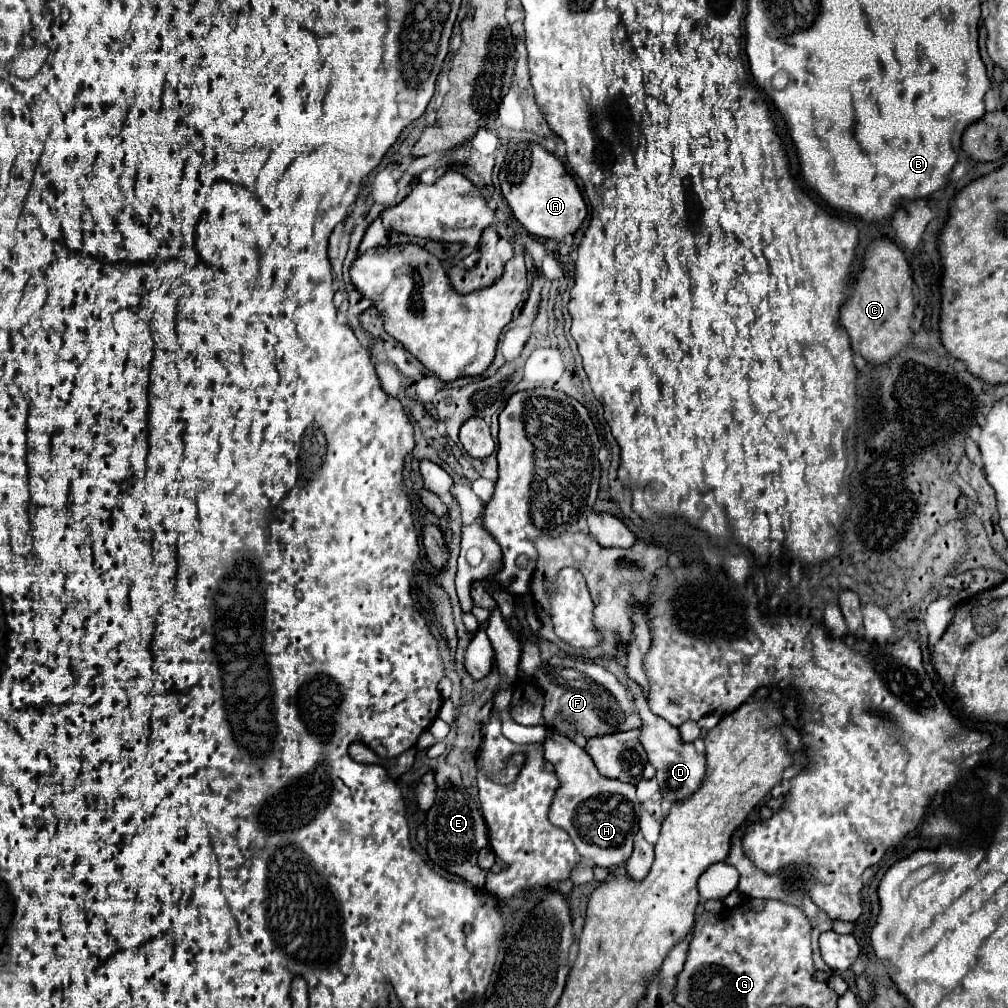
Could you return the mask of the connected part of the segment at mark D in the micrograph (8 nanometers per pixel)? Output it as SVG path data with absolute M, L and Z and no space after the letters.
M626 676L626 680L628 680L628 690L630 690L632 698L636 700L636 712L640 714L640 720L642 720L642 728L640 728L640 736L638 738L640 738L640 744L644 746L644 750L648 754L650 764L656 768L656 780L660 784L662 794L670 802L678 802L678 800L688 798L690 794L694 794L700 788L702 778L706 774L706 758L704 758L704 754L696 752L694 744L684 742L680 738L680 732L678 732L676 726L672 726L664 718L652 714L648 710L646 696L644 696L642 688L630 676Z

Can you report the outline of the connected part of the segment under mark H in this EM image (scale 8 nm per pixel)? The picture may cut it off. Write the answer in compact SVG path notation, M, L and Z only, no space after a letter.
M560 734L546 736L544 758L554 764L554 772L560 780L548 812L550 822L566 830L576 846L576 852L582 858L590 858L596 866L610 868L626 862L632 854L632 840L638 832L640 818L636 788L632 784L600 776L588 752L574 744L574 740Z

